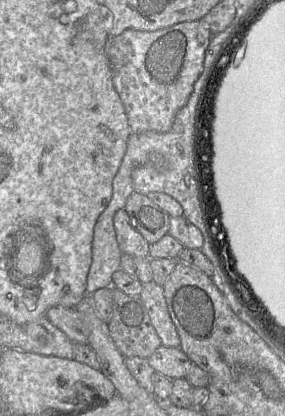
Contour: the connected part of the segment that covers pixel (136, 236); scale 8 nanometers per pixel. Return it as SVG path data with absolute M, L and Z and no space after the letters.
M120 209L114 216L116 239L122 254L140 258L149 258L150 244L130 224L125 209Z

